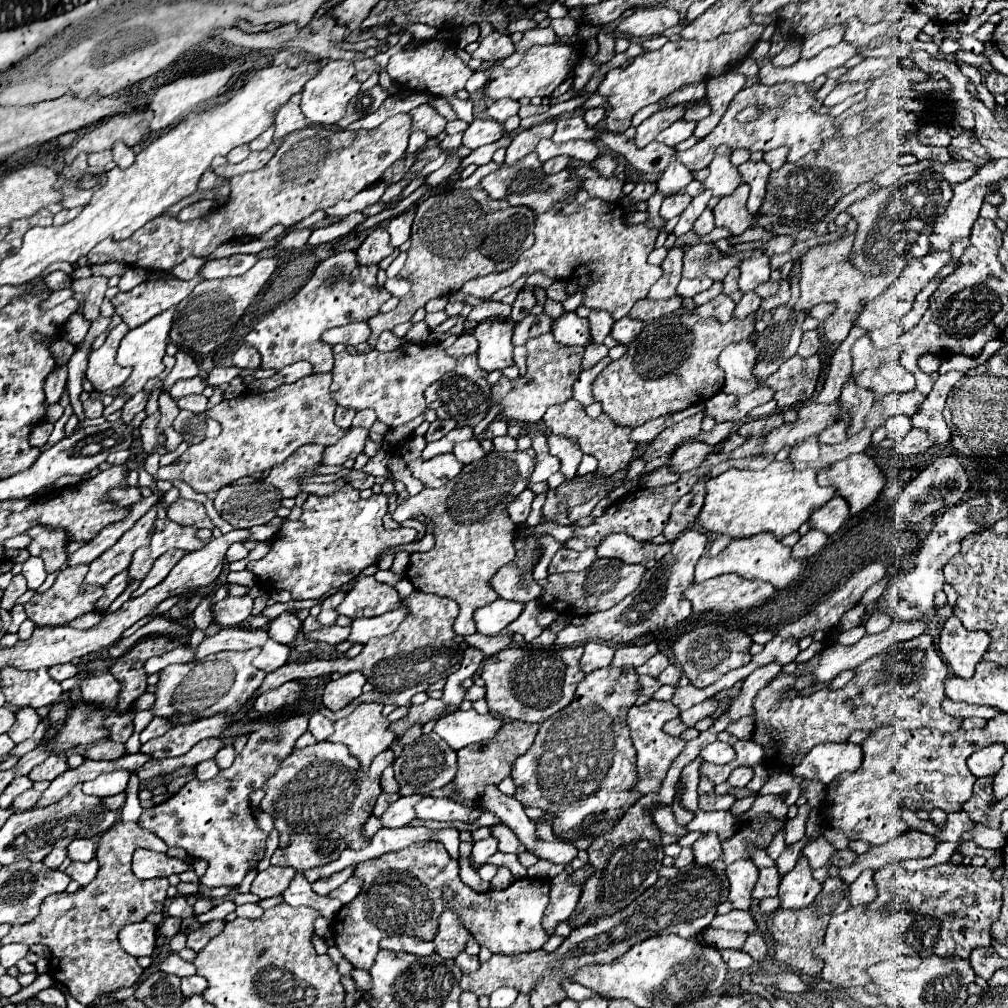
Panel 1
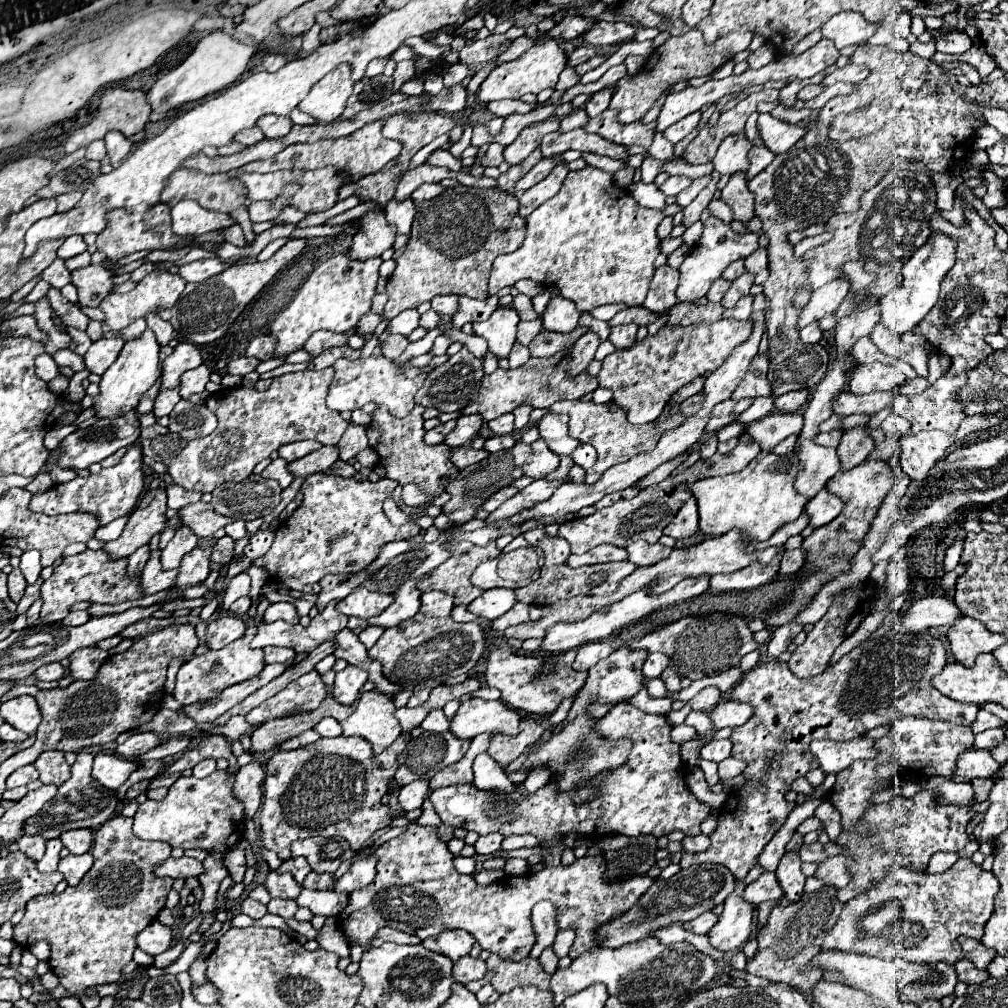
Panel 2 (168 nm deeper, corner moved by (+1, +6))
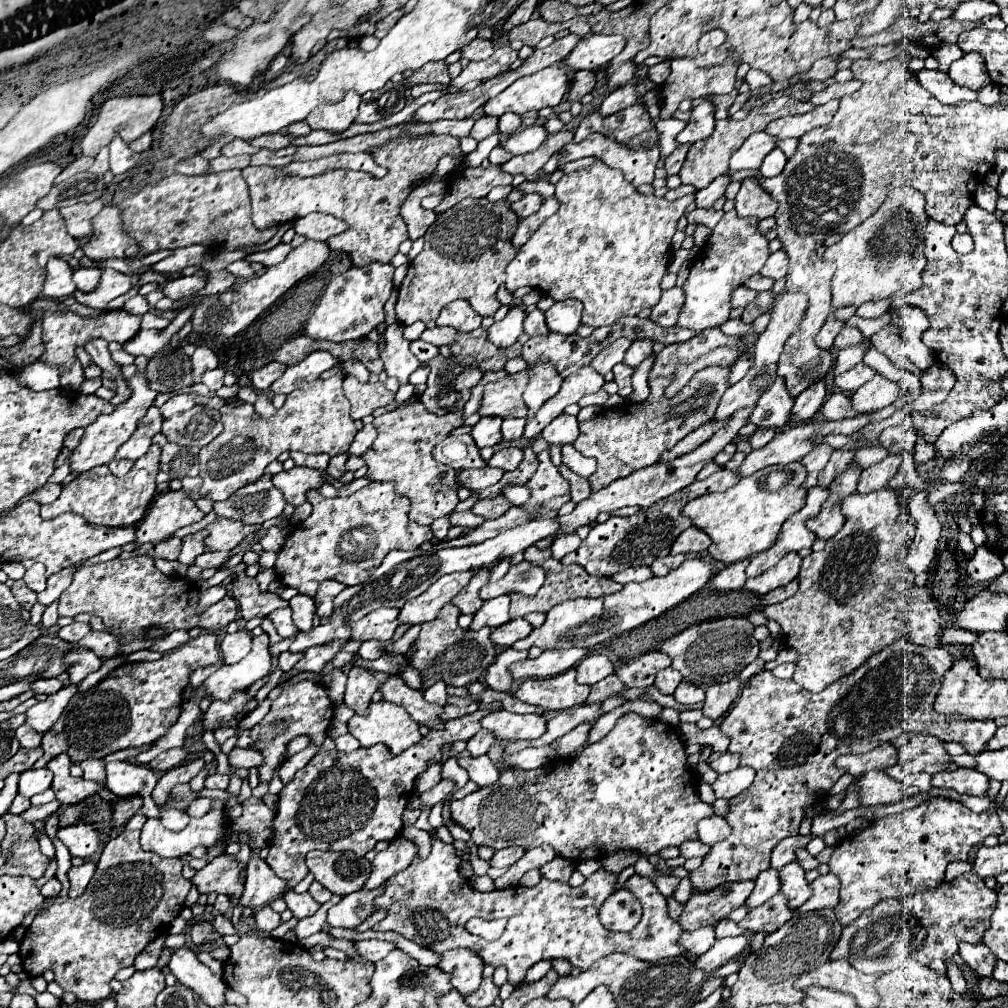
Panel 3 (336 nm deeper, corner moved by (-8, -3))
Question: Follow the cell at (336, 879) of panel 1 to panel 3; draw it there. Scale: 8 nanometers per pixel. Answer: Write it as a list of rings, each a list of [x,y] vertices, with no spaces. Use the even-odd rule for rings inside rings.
[[[313,882],[313,884],[309,886],[309,894],[311,894],[319,904],[325,904],[325,902],[331,898],[331,892],[325,890],[319,882]]]

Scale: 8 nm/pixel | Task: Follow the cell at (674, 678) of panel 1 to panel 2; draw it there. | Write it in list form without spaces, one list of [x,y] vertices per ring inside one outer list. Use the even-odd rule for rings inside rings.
[[[666,667],[664,673],[660,675],[660,679],[666,683],[668,691],[680,691],[680,675],[672,667]]]

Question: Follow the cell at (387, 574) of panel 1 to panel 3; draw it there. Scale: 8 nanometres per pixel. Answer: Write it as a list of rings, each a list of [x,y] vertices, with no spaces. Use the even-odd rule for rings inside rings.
[[[325,580],[321,582],[317,594],[315,594],[315,614],[325,618],[325,616],[331,616],[331,610],[333,610],[333,600],[335,596],[343,590],[343,584],[339,582],[333,582],[333,580]]]

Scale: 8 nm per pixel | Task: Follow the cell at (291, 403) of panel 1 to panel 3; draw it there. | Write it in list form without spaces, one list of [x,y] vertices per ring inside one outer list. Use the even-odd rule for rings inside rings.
[[[337,374],[329,380],[315,380],[301,384],[295,392],[287,396],[283,408],[277,410],[271,418],[251,420],[253,406],[233,406],[225,404],[219,412],[223,418],[223,432],[209,442],[199,452],[199,476],[203,478],[201,496],[213,502],[229,498],[237,488],[243,488],[255,482],[269,462],[273,462],[279,454],[301,450],[305,454],[329,454],[337,456],[347,452],[351,442],[355,440],[357,428],[349,416],[349,400],[343,394],[343,374]]]

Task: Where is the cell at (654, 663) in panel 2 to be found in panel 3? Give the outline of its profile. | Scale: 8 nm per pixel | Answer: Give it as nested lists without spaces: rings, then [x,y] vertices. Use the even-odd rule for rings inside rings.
[[[665,668],[665,670],[661,670],[661,672],[657,674],[655,686],[659,688],[661,694],[673,694],[675,688],[681,684],[681,680],[683,680],[681,672],[677,672],[677,670],[673,670],[673,668]]]

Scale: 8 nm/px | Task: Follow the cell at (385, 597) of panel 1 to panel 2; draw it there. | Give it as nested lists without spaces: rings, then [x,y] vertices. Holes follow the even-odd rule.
[[[360,585],[346,599],[342,599],[336,607],[344,615],[356,615],[356,617],[368,619],[368,617],[382,613],[386,607],[392,605],[392,601],[394,601],[394,595],[370,591],[366,585]]]

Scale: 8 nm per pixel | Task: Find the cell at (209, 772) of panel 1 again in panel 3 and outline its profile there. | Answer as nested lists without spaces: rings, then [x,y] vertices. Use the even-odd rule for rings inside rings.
[[[215,774],[215,776],[209,776],[205,780],[205,788],[219,788],[219,790],[227,790],[229,786],[229,776],[227,774]]]

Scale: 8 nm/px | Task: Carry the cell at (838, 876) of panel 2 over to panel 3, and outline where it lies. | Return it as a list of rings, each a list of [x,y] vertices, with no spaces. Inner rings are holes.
[[[825,874],[813,880],[811,884],[811,898],[797,908],[797,912],[811,912],[811,910],[825,910],[825,908],[835,908],[839,900],[839,878],[835,874]]]

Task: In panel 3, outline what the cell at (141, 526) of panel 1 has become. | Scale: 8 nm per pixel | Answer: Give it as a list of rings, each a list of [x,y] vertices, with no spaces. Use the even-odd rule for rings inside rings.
[[[169,490],[159,494],[149,508],[147,516],[137,526],[137,546],[151,542],[157,544],[161,540],[171,538],[179,528],[195,524],[205,514],[195,506],[195,502],[183,490]]]

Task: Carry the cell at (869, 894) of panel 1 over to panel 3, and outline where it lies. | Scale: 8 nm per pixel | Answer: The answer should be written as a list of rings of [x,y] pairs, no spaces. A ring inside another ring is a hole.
[[[927,798],[915,808],[901,814],[873,820],[871,826],[857,834],[849,834],[835,846],[829,868],[841,880],[837,920],[847,926],[857,920],[863,910],[873,908],[881,900],[909,896],[917,890],[937,888],[945,880],[945,868],[951,862],[967,860],[969,850],[987,836],[1001,836],[1003,828],[997,812],[975,814],[961,802],[945,798]]]

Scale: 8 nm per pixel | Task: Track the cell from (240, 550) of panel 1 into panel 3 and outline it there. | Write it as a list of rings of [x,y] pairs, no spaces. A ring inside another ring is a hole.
[[[203,552],[199,558],[195,558],[199,568],[219,568],[231,554],[227,552]]]

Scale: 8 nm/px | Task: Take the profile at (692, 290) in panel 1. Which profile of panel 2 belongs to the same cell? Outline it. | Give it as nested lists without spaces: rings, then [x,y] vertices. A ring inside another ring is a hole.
[[[710,217],[704,222],[703,233],[700,240],[692,251],[688,253],[688,257],[684,259],[684,263],[680,265],[680,285],[676,289],[676,297],[678,301],[688,301],[688,303],[694,303],[698,301],[700,297],[706,295],[706,291],[710,289],[710,285],[720,277],[720,273],[736,259],[745,259],[756,251],[758,247],[758,235],[756,233],[748,233],[748,235],[738,235],[734,233],[724,221],[716,219],[716,217]],[[730,233],[730,237],[726,235]]]

